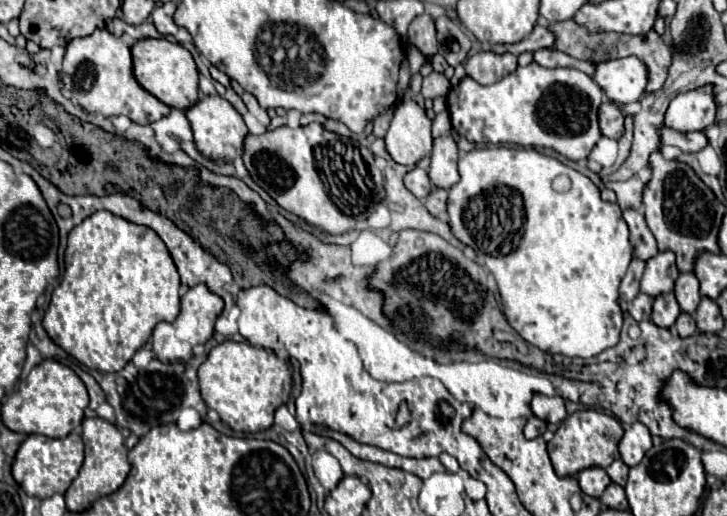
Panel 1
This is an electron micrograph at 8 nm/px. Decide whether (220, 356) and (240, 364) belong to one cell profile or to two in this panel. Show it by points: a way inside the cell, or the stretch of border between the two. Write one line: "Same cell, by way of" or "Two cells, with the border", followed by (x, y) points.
Same cell, by way of (226, 353)

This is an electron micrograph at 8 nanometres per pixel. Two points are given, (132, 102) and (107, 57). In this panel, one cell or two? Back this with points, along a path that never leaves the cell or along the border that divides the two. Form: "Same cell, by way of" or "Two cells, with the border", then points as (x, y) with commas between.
Same cell, by way of (127, 87)

